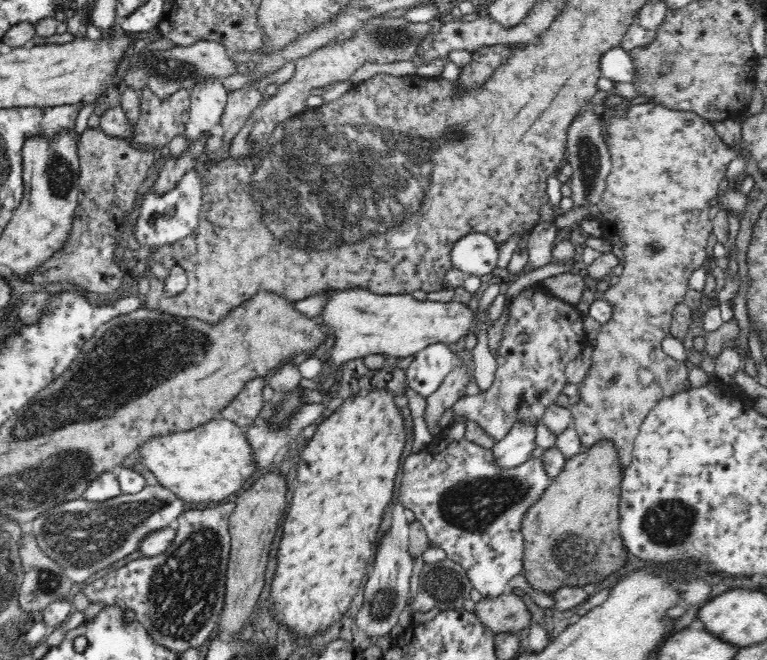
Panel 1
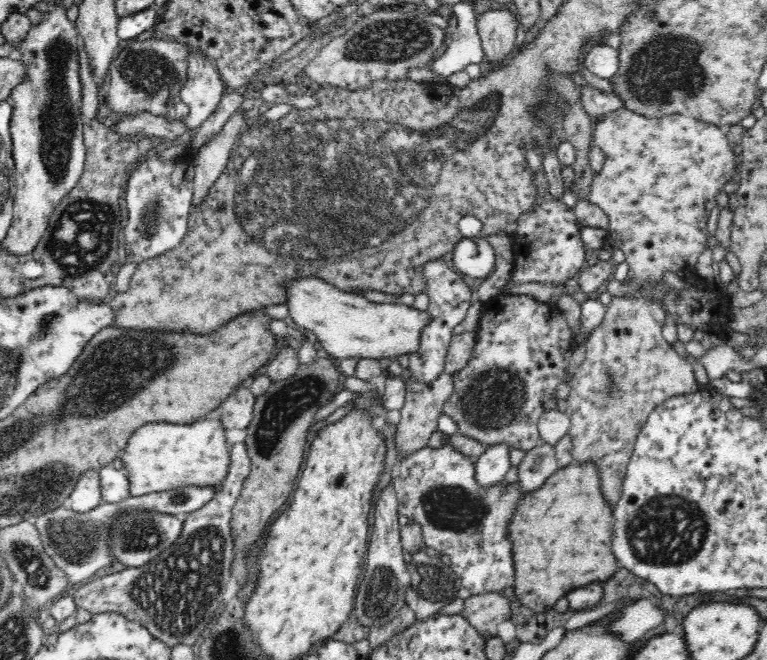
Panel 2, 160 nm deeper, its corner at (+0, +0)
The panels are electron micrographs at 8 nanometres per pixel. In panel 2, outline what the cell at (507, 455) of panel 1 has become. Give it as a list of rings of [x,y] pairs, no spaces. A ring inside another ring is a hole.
[[[497,444],[487,447],[474,464],[474,479],[478,487],[487,489],[504,480],[510,470],[511,448],[506,444]]]

